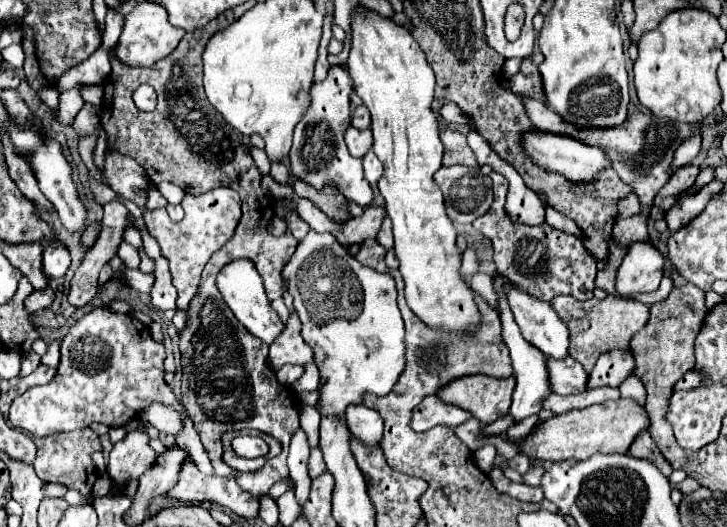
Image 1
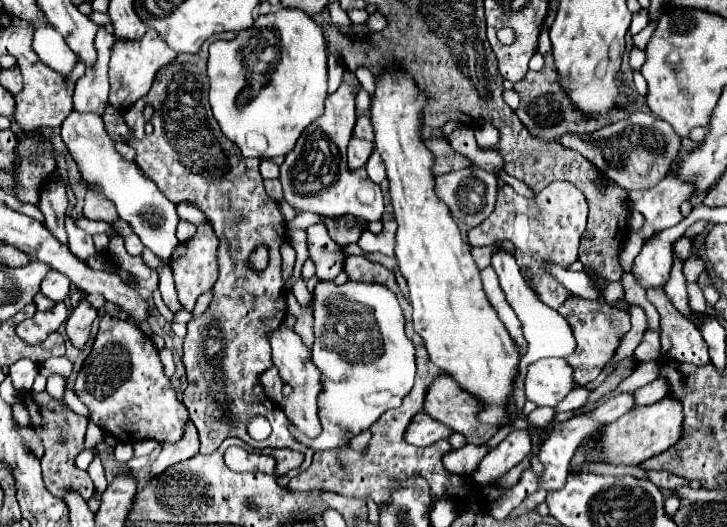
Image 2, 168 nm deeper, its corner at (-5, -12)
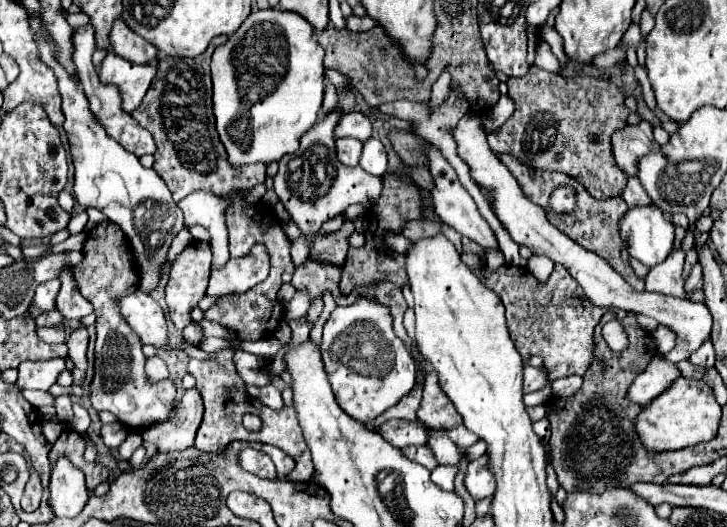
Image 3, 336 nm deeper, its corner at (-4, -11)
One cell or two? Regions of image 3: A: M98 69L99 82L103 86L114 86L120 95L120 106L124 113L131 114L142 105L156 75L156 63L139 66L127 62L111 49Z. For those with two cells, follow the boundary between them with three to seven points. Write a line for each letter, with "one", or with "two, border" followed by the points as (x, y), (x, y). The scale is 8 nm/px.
A: one

